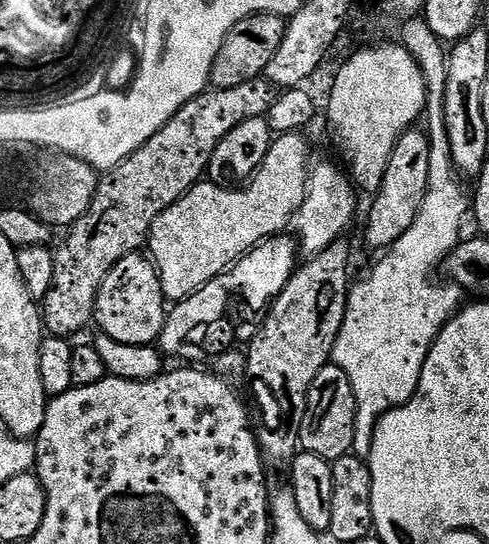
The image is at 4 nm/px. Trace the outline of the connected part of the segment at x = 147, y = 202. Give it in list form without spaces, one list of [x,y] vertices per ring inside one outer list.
[[[265,76],[248,80],[248,84],[240,84],[240,88],[207,89],[205,94],[196,96],[191,102],[181,106],[176,116],[168,120],[168,124],[160,128],[156,136],[152,136],[136,152],[132,152],[132,156],[125,158],[114,170],[101,175],[92,196],[92,204],[88,204],[88,212],[84,212],[84,216],[80,216],[80,220],[69,227],[67,234],[70,235],[63,240],[62,247],[57,247],[54,256],[52,288],[44,299],[44,326],[51,335],[69,339],[70,334],[78,334],[86,325],[94,322],[94,305],[110,269],[124,256],[141,251],[147,245],[156,216],[160,216],[160,212],[176,204],[176,200],[180,200],[203,181],[212,160],[212,152],[216,152],[216,144],[220,144],[220,140],[228,136],[228,132],[232,132],[236,124],[249,118],[265,116],[278,96],[279,91]]]

